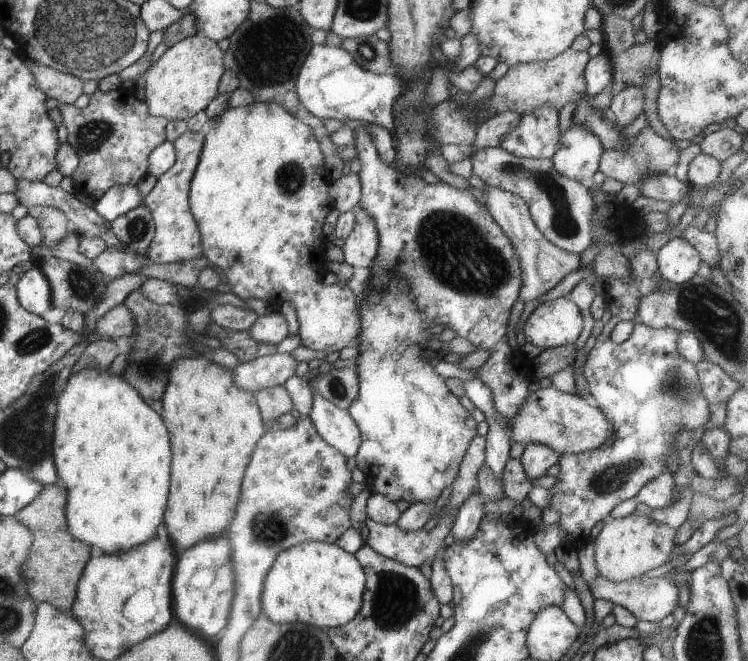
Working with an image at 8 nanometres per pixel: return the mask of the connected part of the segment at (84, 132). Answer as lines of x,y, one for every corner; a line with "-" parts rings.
120,86
108,92
98,89
90,95
85,108
67,105
53,98
46,101
46,106
60,110
68,130
67,141
79,156
79,165
71,174
74,193
97,201
114,185
134,186
149,178
149,156
152,150
166,141
165,128
169,118
152,116
146,101
136,97
135,87

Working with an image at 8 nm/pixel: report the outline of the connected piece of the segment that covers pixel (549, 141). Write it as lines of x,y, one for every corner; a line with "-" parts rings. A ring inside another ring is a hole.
539,107
533,113
521,115
517,128
502,138
500,147
517,157
551,159
560,142
559,110

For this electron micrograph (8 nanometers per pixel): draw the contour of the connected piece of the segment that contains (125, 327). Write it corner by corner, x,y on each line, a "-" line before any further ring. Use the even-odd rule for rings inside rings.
125,303
107,310
98,320
95,332
100,339
114,339
120,336
131,337
135,332
135,320

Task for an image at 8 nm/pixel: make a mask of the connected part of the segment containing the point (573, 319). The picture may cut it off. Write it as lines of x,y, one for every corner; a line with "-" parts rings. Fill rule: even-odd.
569,296
545,301
531,313
523,331
525,342
538,348
574,344
582,332
582,314

